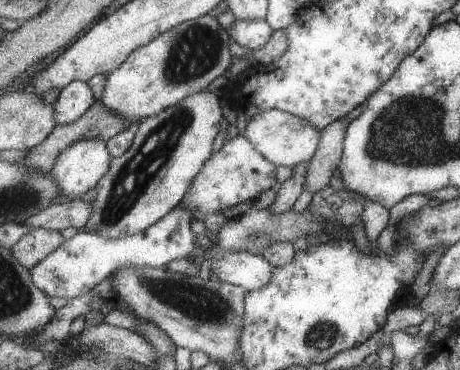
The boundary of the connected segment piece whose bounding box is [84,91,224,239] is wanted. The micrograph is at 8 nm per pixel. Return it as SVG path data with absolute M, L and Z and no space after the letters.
M201 91L143 119L135 128L133 146L120 157L113 157L111 170L96 187L98 193L93 214L84 230L111 239L133 236L180 206L201 168L213 154L224 118L220 97L213 92Z

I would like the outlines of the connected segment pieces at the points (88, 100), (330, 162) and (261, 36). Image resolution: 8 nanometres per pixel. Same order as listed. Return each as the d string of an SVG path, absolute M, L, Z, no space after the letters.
M82 80L73 81L61 90L59 99L54 102L57 124L63 126L75 122L95 102L91 84Z
M343 116L322 132L319 148L310 160L311 166L307 170L307 182L305 182L305 190L313 192L313 195L323 190L325 186L329 186L335 170L340 168L345 137L350 124L346 116Z
M248 18L247 20L237 19L237 24L233 26L233 30L229 34L232 40L235 40L239 45L255 50L265 46L274 31L268 19L253 20L253 18Z

